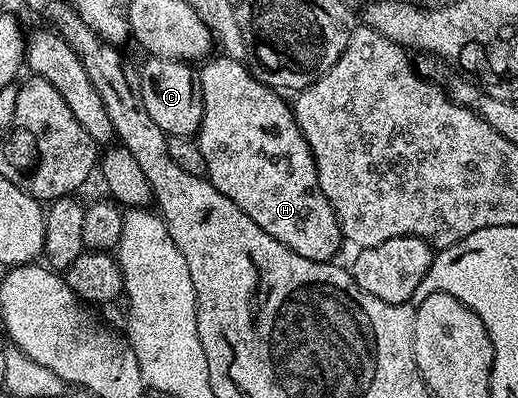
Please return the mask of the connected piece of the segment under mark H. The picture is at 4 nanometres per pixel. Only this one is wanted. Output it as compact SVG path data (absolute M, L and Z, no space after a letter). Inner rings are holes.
M213 55L200 66L199 88L203 95L203 121L196 135L199 151L207 159L205 177L235 207L239 207L256 225L263 227L267 235L279 239L291 251L303 255L303 259L332 262L337 248L343 245L339 219L319 187L319 175L311 147L293 114L293 106L276 89L270 89L251 72L245 61L233 57Z

